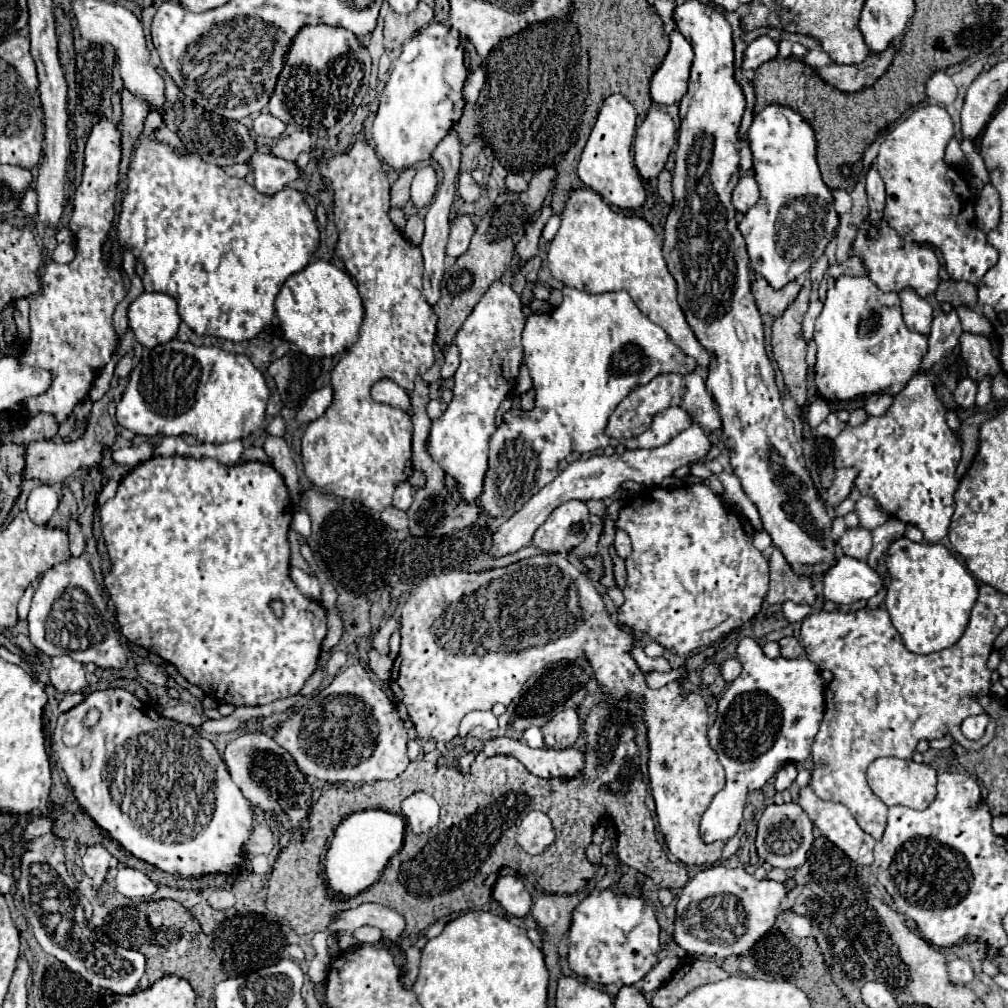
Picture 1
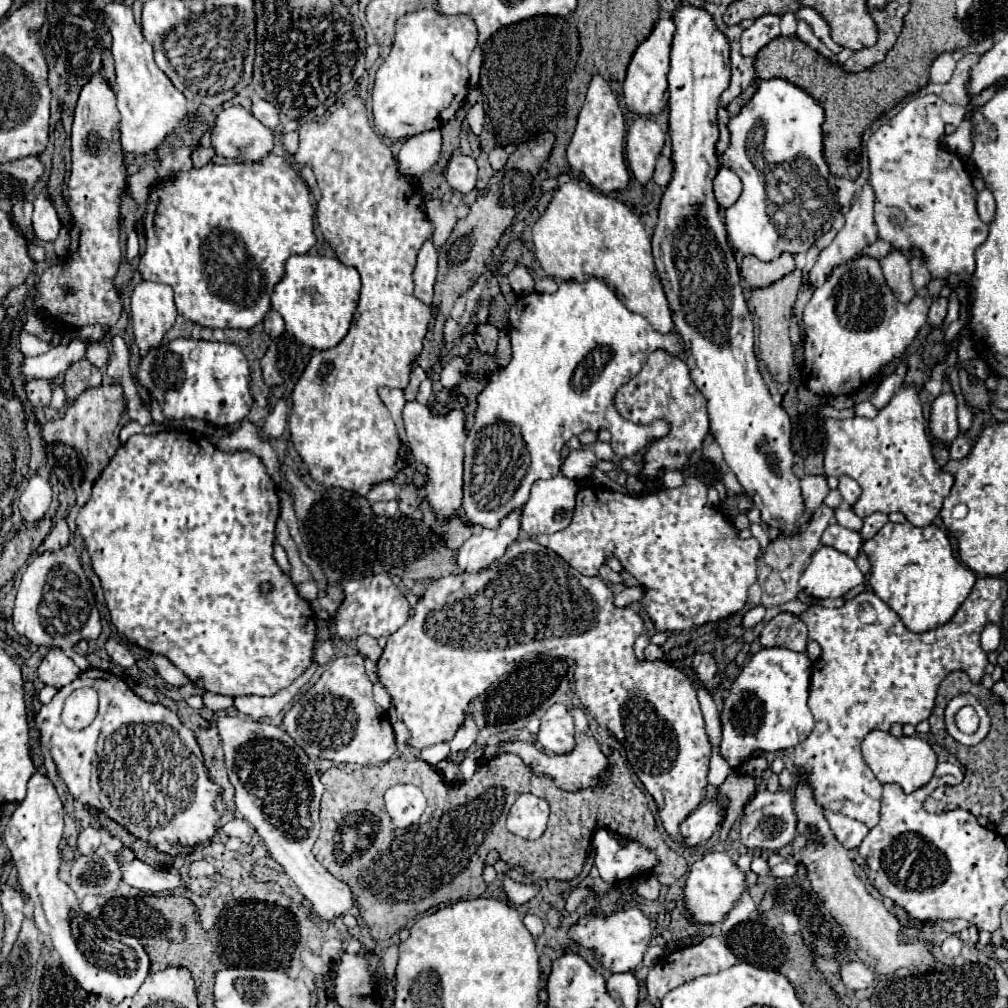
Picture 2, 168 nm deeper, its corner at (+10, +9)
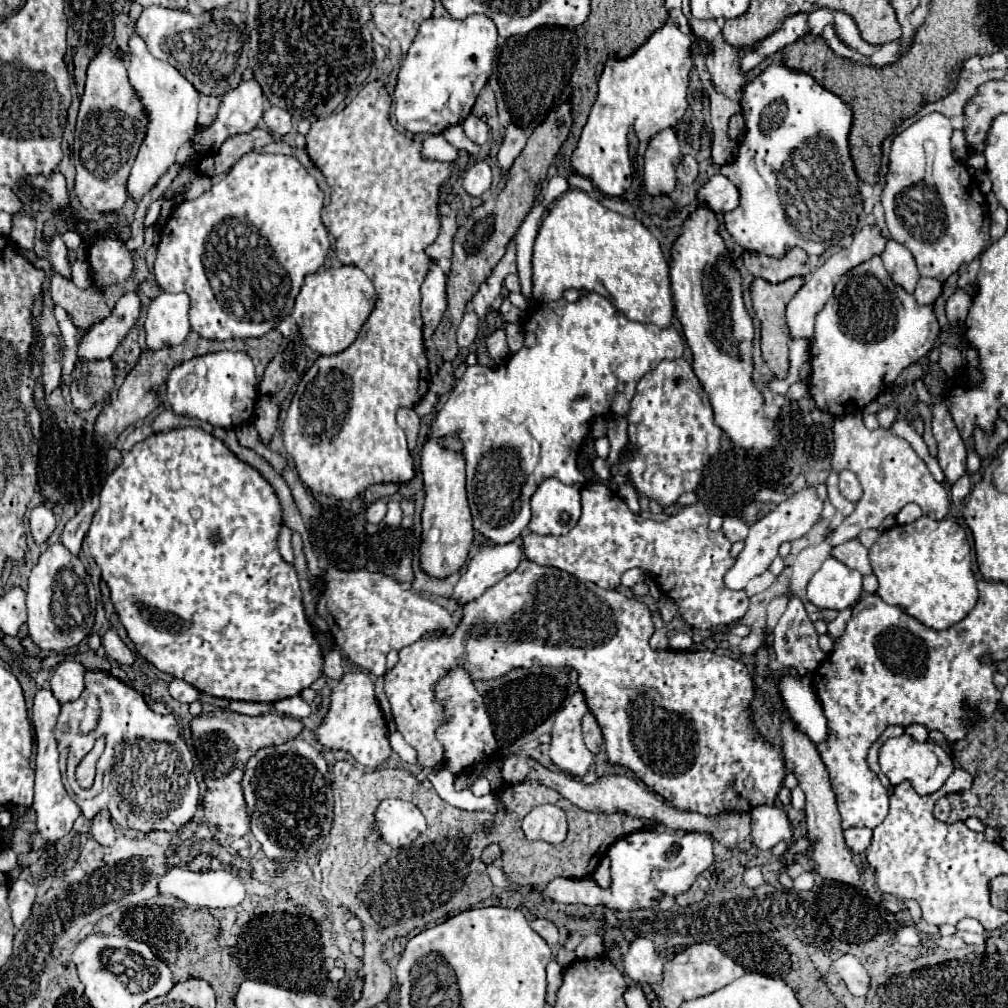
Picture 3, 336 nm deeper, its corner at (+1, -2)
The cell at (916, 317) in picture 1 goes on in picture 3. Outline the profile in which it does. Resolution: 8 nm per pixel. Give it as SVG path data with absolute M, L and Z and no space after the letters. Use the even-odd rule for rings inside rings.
M889 239L885 245L885 251L881 253L881 259L885 263L885 269L893 277L893 281L901 285L907 293L913 293L919 281L919 271L911 251L905 245Z

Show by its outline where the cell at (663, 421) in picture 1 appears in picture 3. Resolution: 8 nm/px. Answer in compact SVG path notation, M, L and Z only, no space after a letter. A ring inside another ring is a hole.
M585 293L579 301L569 303L565 299L553 301L553 303L541 303L537 305L537 309L531 313L531 317L527 319L527 323L523 325L525 329L525 343L523 347L511 355L511 359L507 359L507 363L499 365L497 369L489 369L485 365L471 365L467 367L465 375L457 381L457 385L451 389L449 397L445 399L443 407L439 413L435 413L435 419L431 423L431 435L437 437L457 437L463 443L463 459L467 463L467 499L469 499L469 507L471 507L471 515L473 515L473 527L487 539L491 539L493 543L509 543L515 541L517 537L521 537L523 529L527 527L529 519L531 519L531 509L529 509L529 497L533 495L533 491L537 489L537 485L549 477L555 477L571 487L581 489L586 484L581 469L577 464L578 456L582 452L582 444L590 433L590 424L597 415L627 415L629 411L629 399L633 399L635 395L635 387L637 381L651 371L653 367L659 365L659 361L667 359L673 361L677 357L683 355L683 339L679 335L679 331L675 327L667 327L661 329L657 325L643 325L643 323L635 323L625 319L625 315L621 315L609 299L597 295L597 293Z

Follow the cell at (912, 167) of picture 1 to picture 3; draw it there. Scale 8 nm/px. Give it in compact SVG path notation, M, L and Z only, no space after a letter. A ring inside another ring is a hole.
M931 113L913 123L909 129L899 133L889 153L887 185L881 195L885 209L885 221L891 239L903 243L915 257L919 273L937 281L947 281L963 263L971 263L983 249L991 245L989 239L989 215L985 197L979 191L977 181L969 175L963 161L955 161L951 155L951 121L941 113Z

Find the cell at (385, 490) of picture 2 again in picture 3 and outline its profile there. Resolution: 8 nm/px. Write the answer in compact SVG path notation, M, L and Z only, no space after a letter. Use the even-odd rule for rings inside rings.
M379 499L379 501L375 501L375 503L371 503L371 505L367 507L365 519L367 519L369 523L381 523L383 517L385 517L385 513L387 513L387 503Z

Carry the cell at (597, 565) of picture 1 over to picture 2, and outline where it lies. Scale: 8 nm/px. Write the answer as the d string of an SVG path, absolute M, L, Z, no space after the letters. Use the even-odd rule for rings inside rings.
M688 476L680 488L662 488L642 496L588 486L576 496L576 512L570 526L552 536L536 536L536 540L562 556L584 576L596 576L604 560L616 556L646 590L638 604L650 616L658 632L682 632L740 612L746 604L748 588L756 582L760 552L756 538L742 540L734 524L730 526L730 520L722 512L706 504L706 484L696 476Z

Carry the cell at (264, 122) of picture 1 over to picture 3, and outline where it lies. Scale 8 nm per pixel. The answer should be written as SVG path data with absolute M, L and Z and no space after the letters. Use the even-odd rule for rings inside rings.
M269 107L263 113L263 121L275 137L285 137L291 131L291 115L281 107Z

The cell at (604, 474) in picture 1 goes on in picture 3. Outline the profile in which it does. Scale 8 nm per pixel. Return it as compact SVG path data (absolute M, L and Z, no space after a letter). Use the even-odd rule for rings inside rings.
M513 543L505 545L495 545L495 547L485 547L473 559L469 561L467 571L455 585L453 599L459 605L465 605L477 597L481 597L489 587L499 583L505 575L517 569L521 561L521 547Z

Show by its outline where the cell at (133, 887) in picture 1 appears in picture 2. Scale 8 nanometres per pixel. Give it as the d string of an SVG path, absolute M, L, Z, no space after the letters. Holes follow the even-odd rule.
M132 860L128 864L120 866L122 872L122 882L138 888L142 892L150 892L150 894L158 894L164 890L174 890L182 886L180 876L176 876L172 870L168 868L158 868L158 866L150 866L146 862L140 860Z

